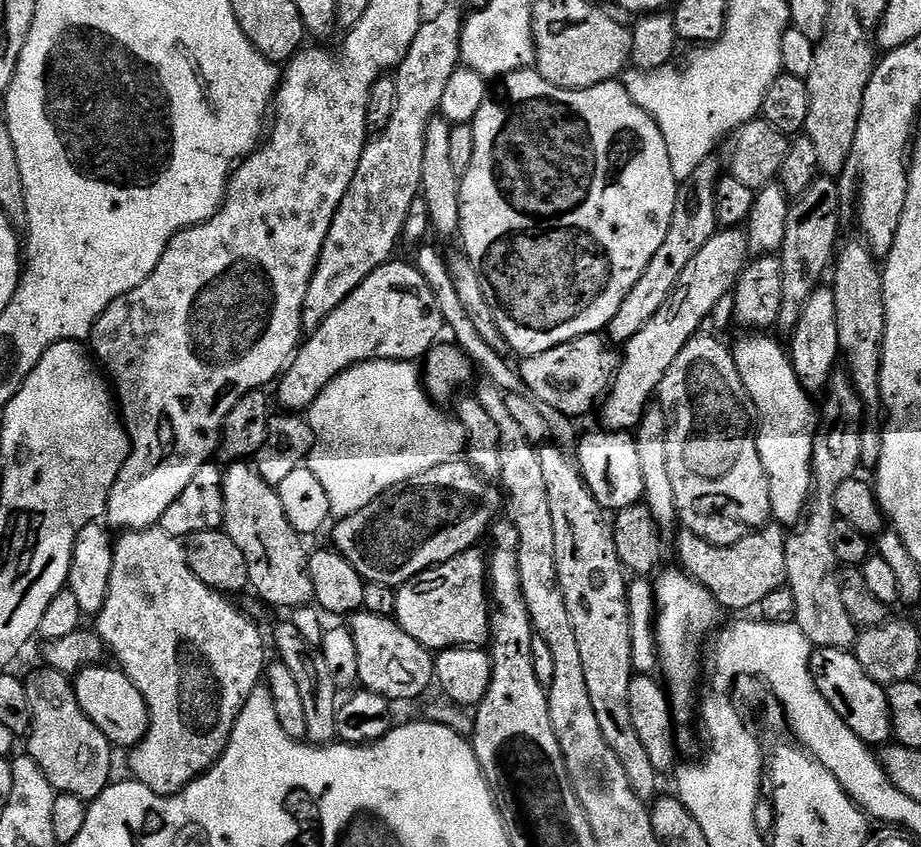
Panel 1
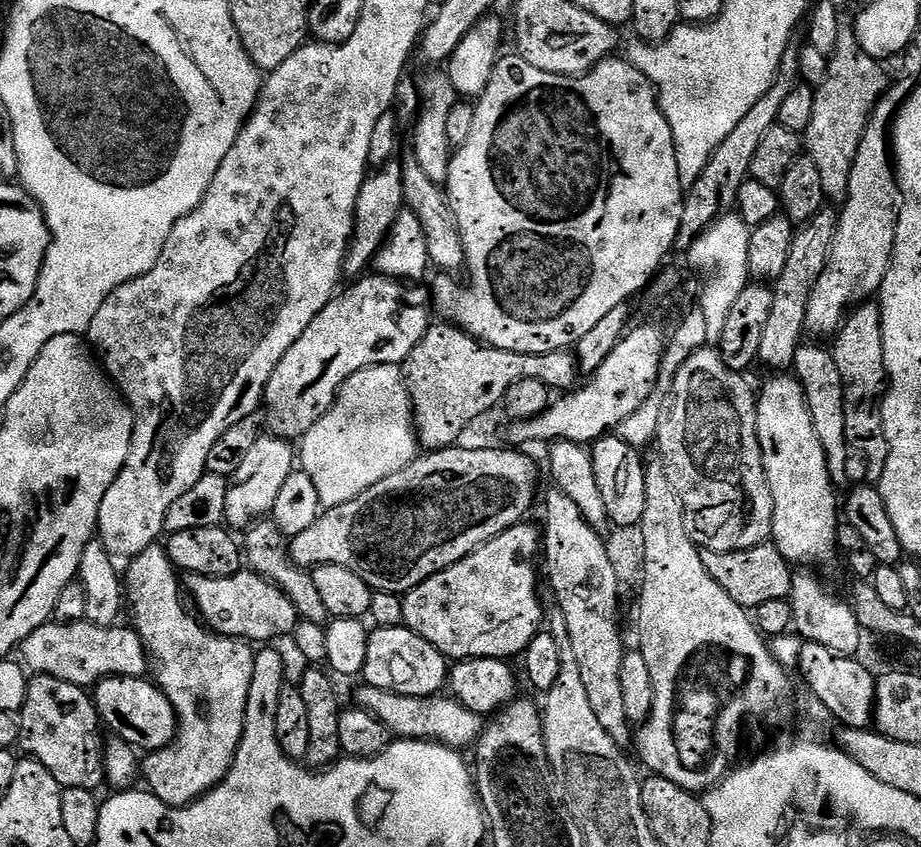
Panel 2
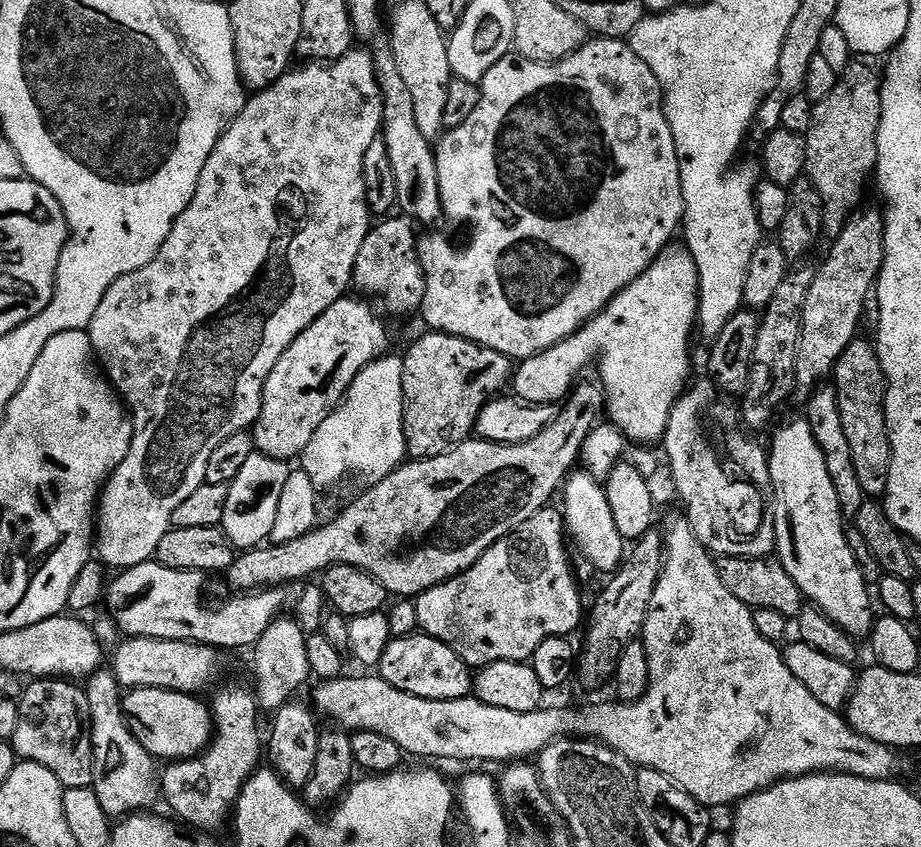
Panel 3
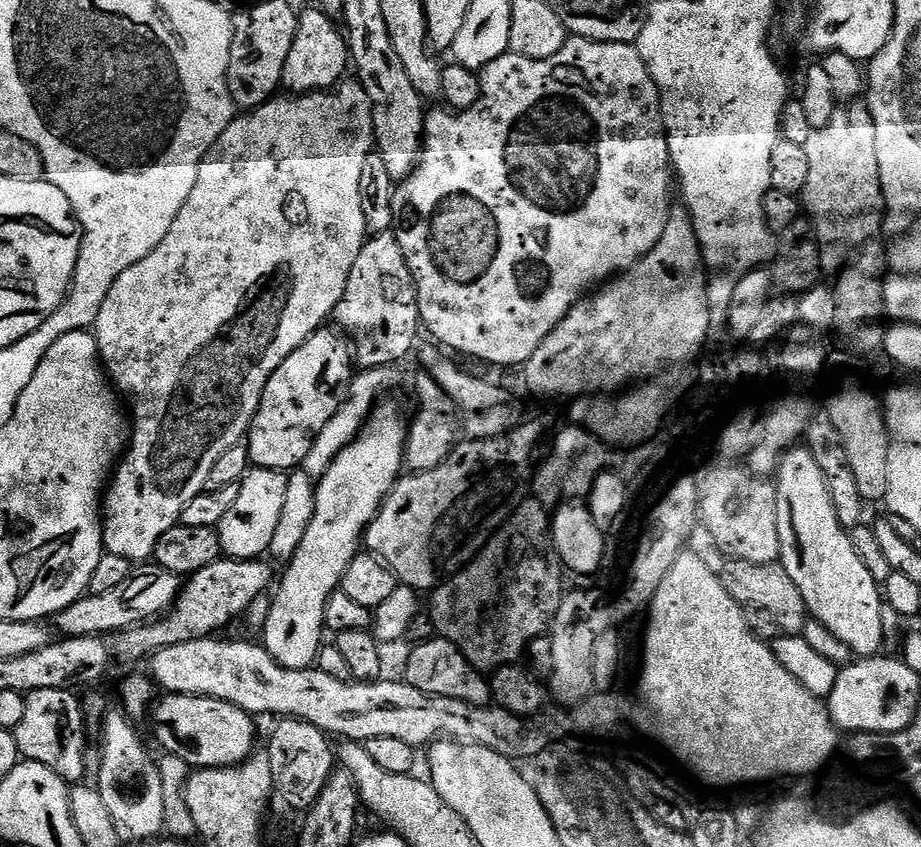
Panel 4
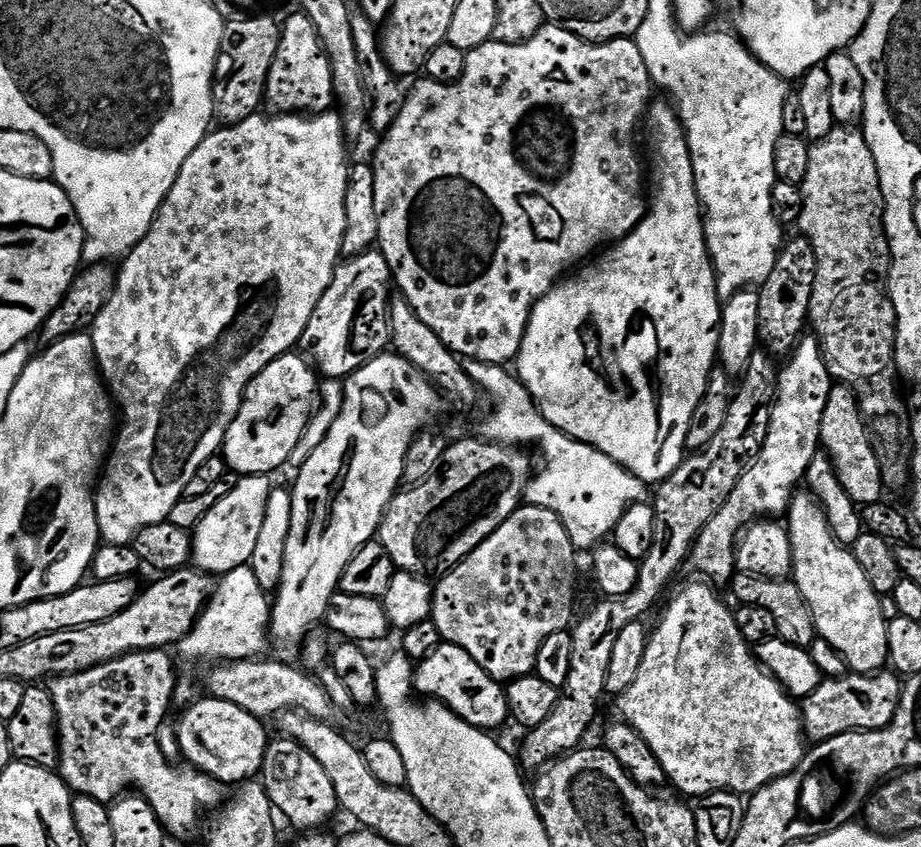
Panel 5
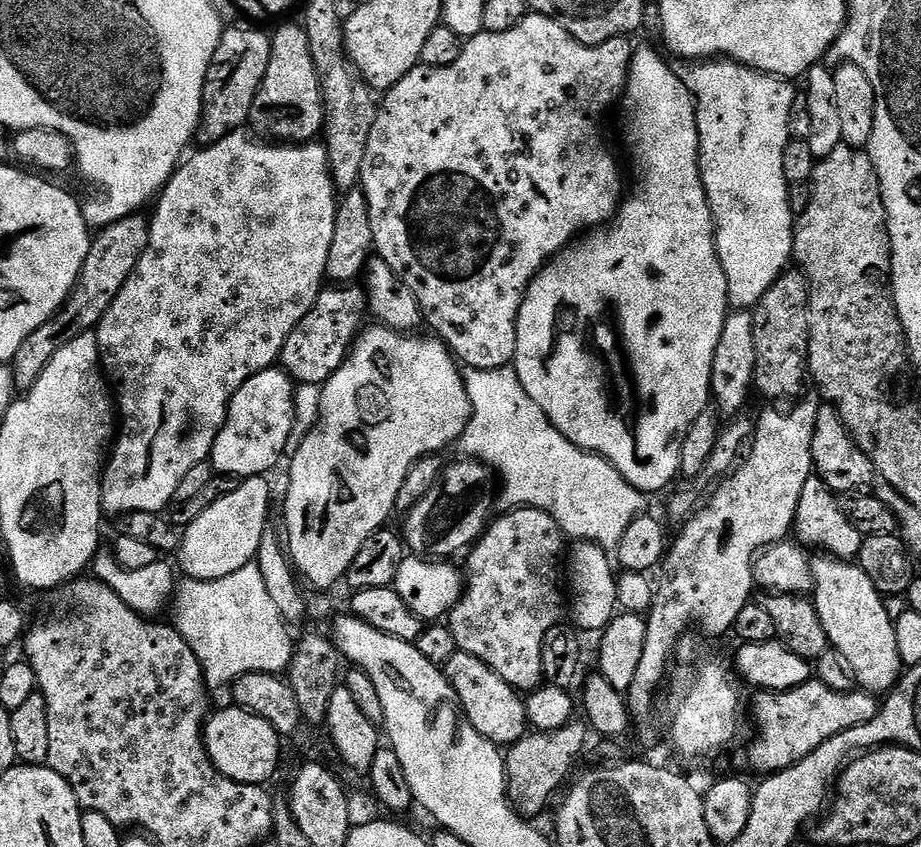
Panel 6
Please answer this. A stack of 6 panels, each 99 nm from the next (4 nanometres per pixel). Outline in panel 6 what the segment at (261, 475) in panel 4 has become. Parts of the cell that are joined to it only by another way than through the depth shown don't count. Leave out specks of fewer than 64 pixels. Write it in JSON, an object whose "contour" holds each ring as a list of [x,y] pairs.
{"contour":[[[264,476],[241,479],[238,490],[218,498],[192,524],[183,529],[178,549],[183,575],[193,580],[217,580],[242,570],[253,563],[268,524],[268,507],[272,504],[272,488]]]}

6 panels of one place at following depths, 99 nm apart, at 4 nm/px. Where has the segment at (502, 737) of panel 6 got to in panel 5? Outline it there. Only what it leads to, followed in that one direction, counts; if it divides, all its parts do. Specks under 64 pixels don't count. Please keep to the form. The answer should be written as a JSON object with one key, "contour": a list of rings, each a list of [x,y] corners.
{"contour":[[[440,643],[438,650],[430,654],[430,658],[419,661],[414,668],[414,684],[425,693],[425,697],[440,701],[454,714],[458,714],[475,728],[496,730],[504,723],[509,723],[508,693],[501,681],[494,679],[462,646]]]}

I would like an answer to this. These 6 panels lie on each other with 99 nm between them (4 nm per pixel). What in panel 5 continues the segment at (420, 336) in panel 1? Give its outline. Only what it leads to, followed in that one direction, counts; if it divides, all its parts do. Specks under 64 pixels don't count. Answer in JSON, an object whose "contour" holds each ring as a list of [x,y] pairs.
{"contour":[[[285,354],[270,362],[244,392],[244,401],[234,422],[230,422],[230,430],[226,430],[222,449],[224,461],[237,477],[273,474],[304,440],[304,431],[312,420],[318,372],[303,355],[296,355]]]}

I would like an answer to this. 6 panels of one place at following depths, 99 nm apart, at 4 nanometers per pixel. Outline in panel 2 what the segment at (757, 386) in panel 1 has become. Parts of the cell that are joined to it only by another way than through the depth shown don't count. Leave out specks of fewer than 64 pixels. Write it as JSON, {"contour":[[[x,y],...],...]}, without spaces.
{"contour":[[[792,374],[773,376],[776,376],[773,380],[765,382],[764,389],[759,389],[756,401],[758,442],[774,502],[770,540],[793,566],[832,564],[838,560],[837,489],[828,473],[826,454],[822,450],[822,442],[818,442],[818,434],[810,418],[810,406],[806,406],[806,394],[799,380]]]}

